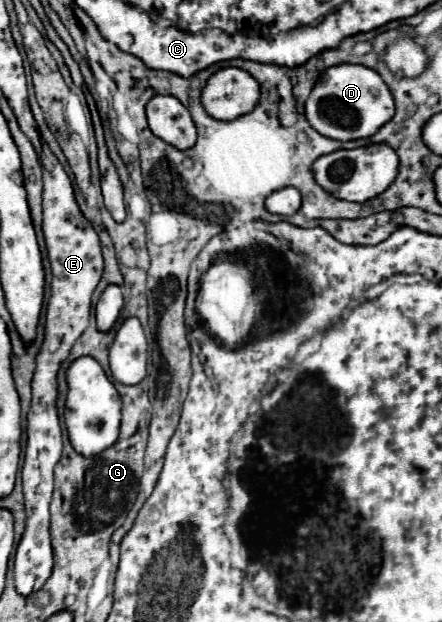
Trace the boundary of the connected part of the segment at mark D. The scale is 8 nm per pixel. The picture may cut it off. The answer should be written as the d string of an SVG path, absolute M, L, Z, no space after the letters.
M337 64L327 68L305 102L305 118L309 124L319 134L343 142L373 136L393 118L393 114L395 102L387 84L375 70L359 64Z

